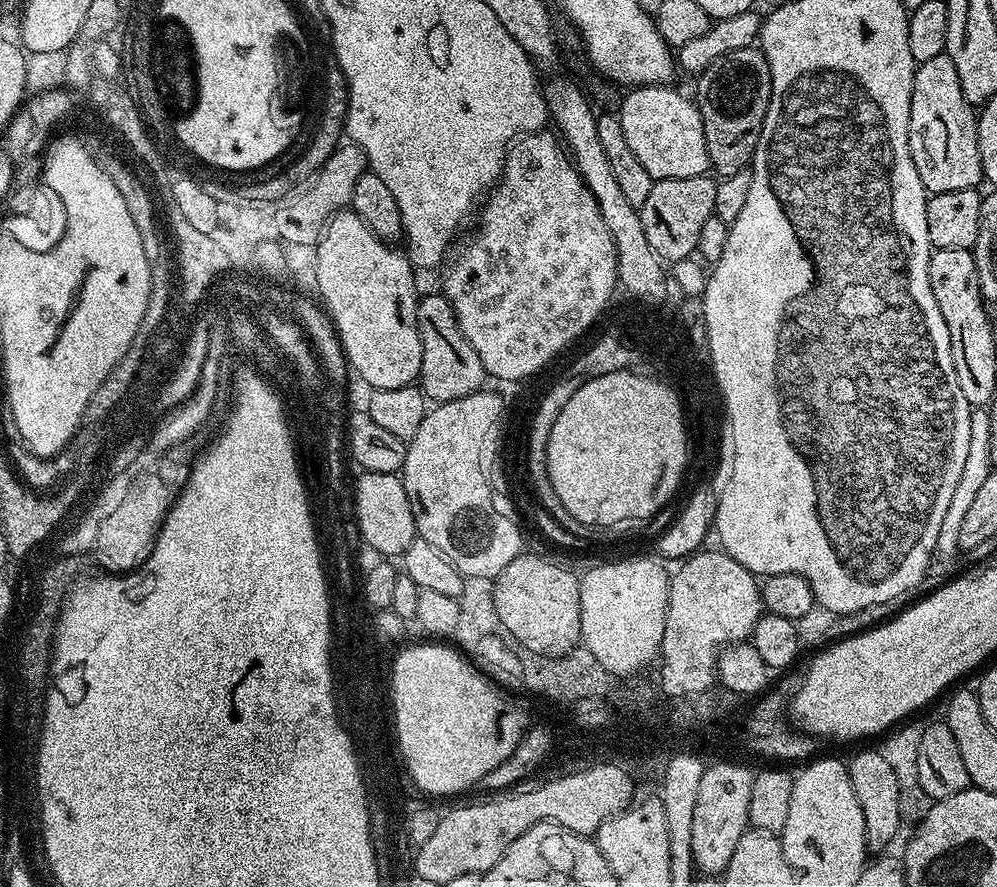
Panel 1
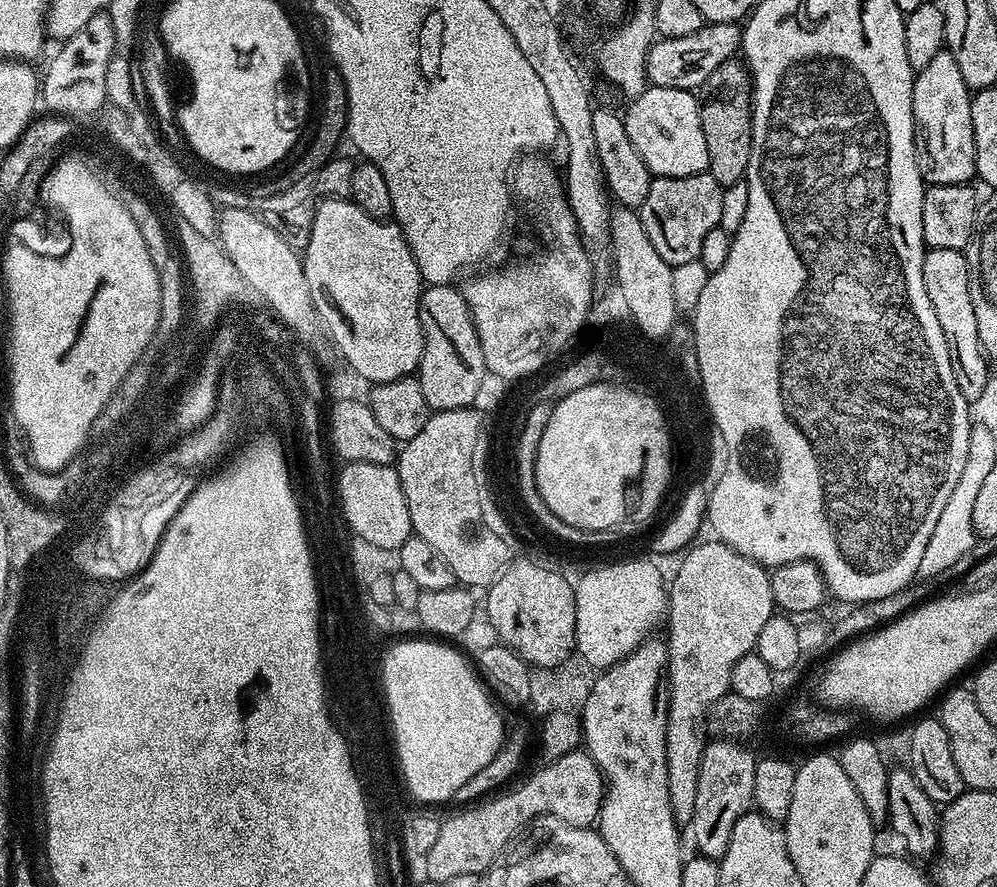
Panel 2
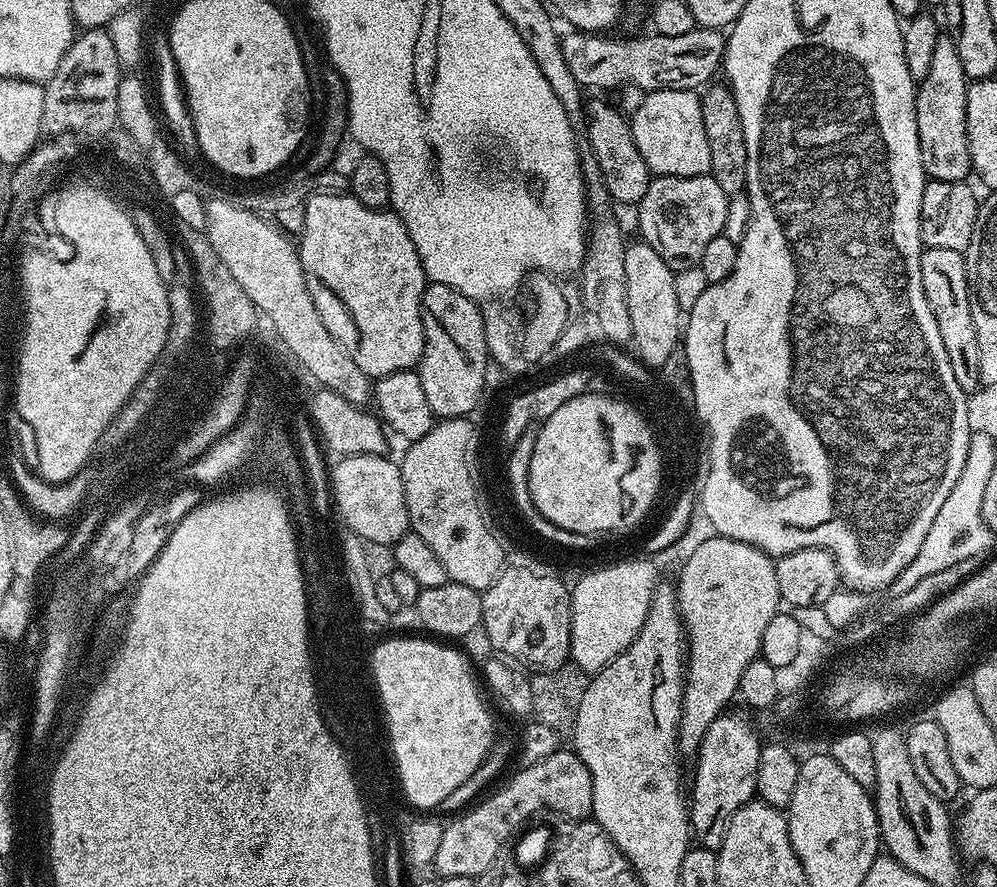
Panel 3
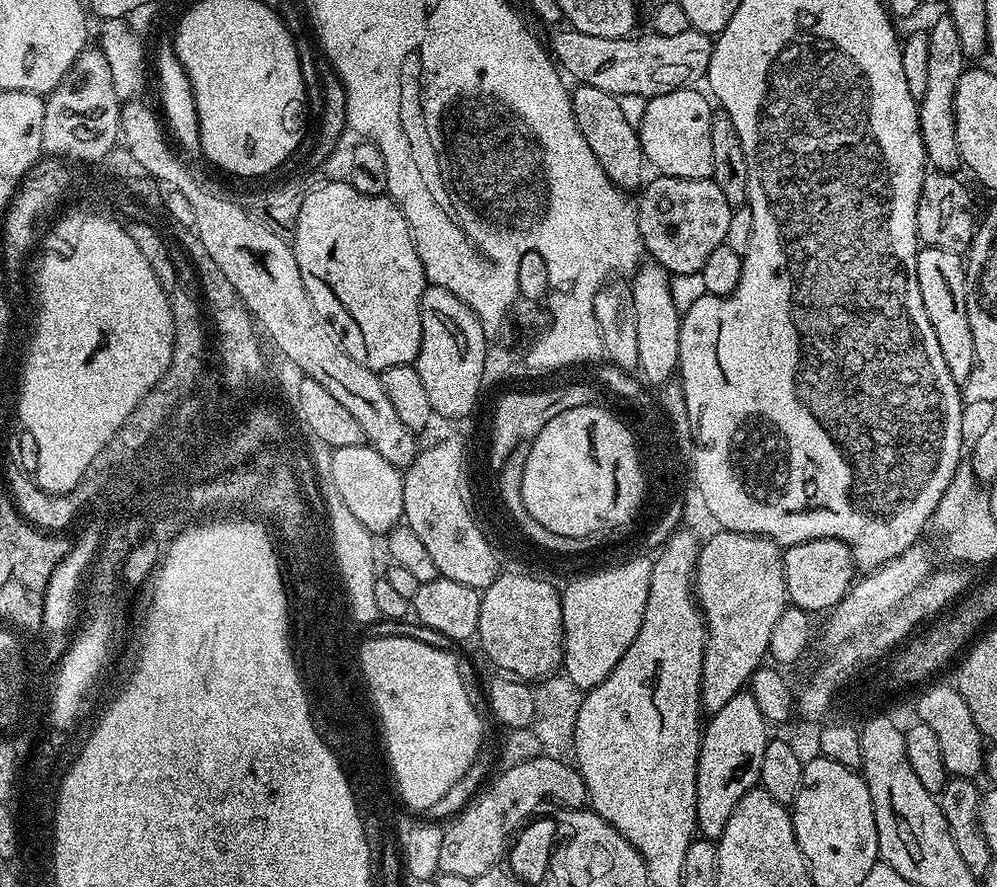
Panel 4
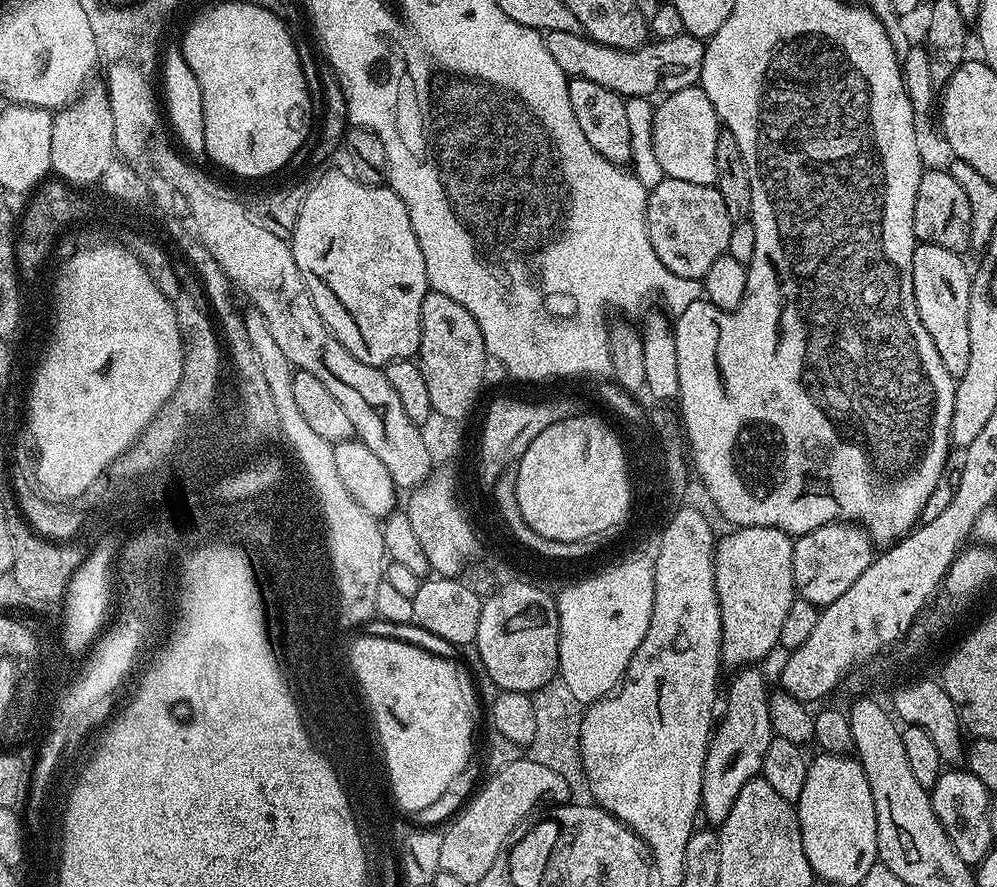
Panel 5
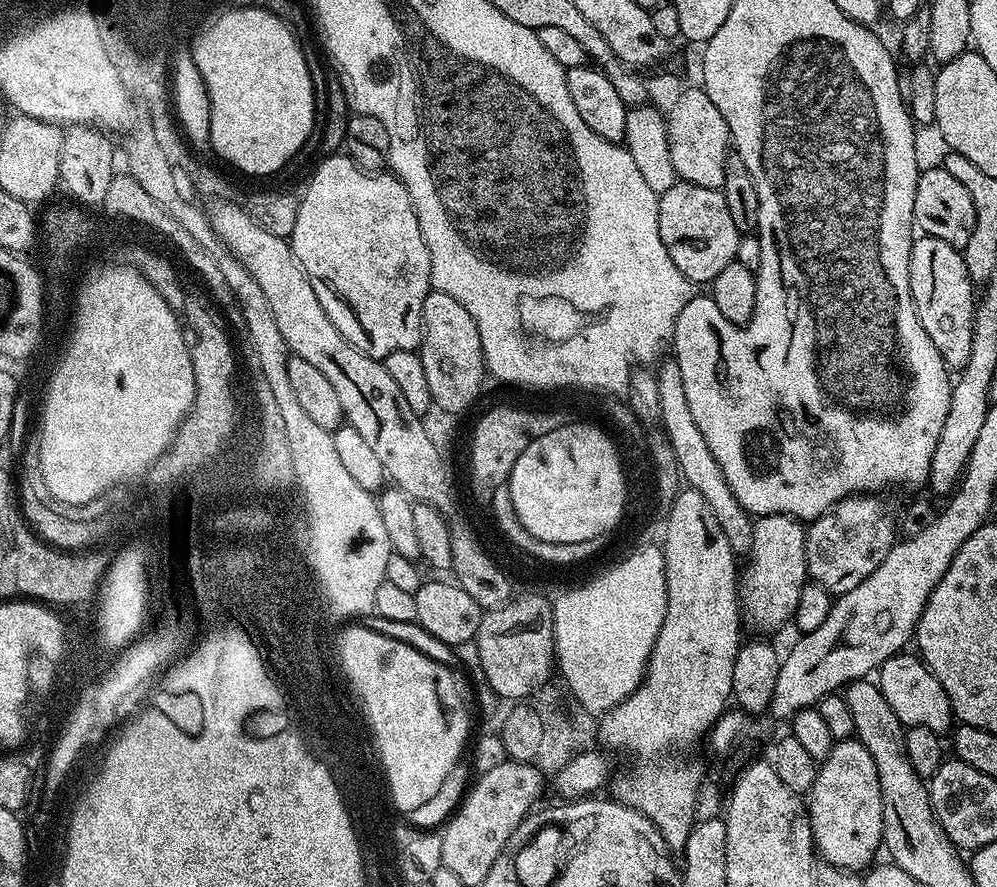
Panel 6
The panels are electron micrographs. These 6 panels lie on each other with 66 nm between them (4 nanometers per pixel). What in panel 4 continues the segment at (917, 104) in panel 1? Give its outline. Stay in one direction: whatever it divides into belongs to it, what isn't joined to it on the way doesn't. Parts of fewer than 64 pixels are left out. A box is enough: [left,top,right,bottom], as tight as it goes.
[918,14,966,173]

